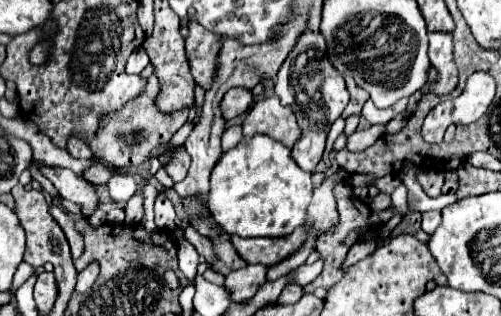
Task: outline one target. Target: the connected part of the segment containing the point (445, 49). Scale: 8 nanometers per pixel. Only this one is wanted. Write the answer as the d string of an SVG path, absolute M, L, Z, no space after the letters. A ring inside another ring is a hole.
M430 30L428 40L430 40L428 56L430 56L430 62L438 68L440 76L438 76L438 84L426 84L422 92L424 94L428 92L448 94L456 88L456 76L458 76L458 70L452 60L452 34Z

